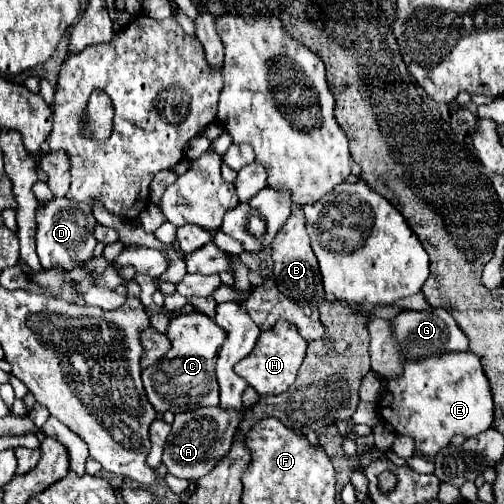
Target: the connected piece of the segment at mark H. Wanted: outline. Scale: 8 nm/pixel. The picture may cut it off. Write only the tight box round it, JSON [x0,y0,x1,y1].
[234,320,306,396]

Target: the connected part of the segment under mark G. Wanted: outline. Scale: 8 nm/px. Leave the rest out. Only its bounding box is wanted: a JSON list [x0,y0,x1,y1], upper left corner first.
[392,308,468,358]

